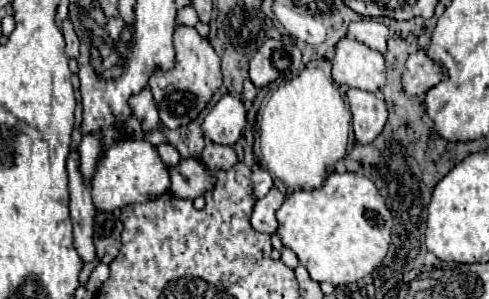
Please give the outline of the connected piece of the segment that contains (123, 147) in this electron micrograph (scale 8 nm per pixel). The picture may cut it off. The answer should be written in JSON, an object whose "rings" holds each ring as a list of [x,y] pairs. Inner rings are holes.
{"rings":[[[146,139],[140,141],[120,141],[112,145],[104,157],[98,161],[96,175],[92,177],[92,201],[100,211],[122,209],[130,203],[152,201],[162,193],[170,191],[170,171],[168,165],[158,155],[156,147]]]}

